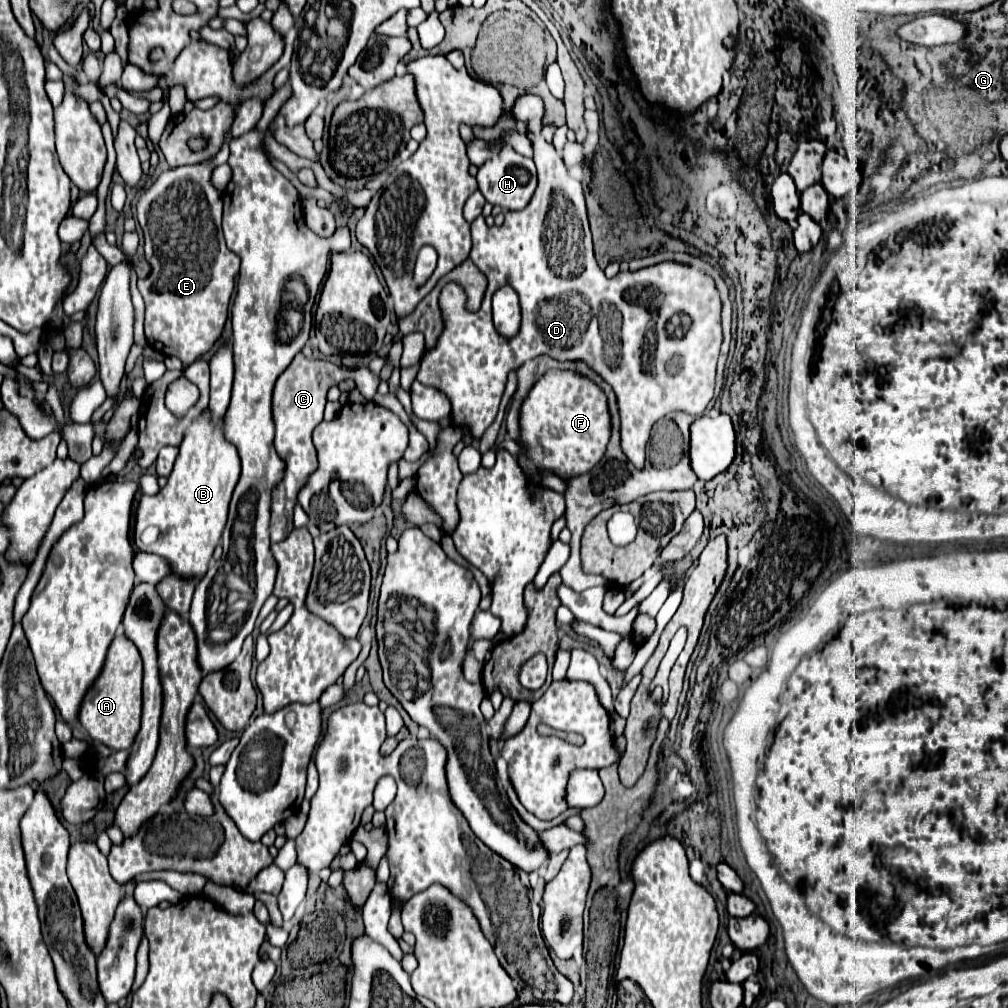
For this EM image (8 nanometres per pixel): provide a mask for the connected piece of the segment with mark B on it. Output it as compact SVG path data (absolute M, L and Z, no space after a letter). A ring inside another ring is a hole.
M206 408L198 418L192 420L188 432L184 434L168 484L156 496L142 496L140 500L134 530L134 542L138 550L166 558L172 564L174 574L180 574L182 578L202 578L222 536L228 504L238 478L240 456L236 446L224 436L224 418L216 418L210 408ZM148 526L160 528L158 540L150 546L140 540Z

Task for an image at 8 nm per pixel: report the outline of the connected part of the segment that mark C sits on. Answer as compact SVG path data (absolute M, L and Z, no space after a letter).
M302 352L296 354L292 364L276 380L274 394L272 394L272 416L274 416L274 424L276 424L274 448L286 466L284 466L282 480L272 490L272 508L270 508L270 512L272 512L270 540L272 542L282 542L290 534L292 512L294 512L294 506L298 500L298 492L304 488L308 478L318 468L316 448L312 444L312 432L324 418L326 394L332 386L336 386L348 378L357 384L357 388L367 401L374 398L380 378L372 376L372 372L368 368L352 370L352 368L336 366L328 360L308 360Z

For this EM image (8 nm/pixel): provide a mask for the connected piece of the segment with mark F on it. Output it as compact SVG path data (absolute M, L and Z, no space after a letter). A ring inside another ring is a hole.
M548 370L548 374L542 374L538 382L530 388L526 398L520 406L520 438L518 438L518 464L522 472L528 476L528 480L534 486L542 486L540 474L550 472L562 480L574 478L576 474L590 472L606 454L606 446L612 436L612 418L608 410L608 398L604 390L590 380L588 376L574 372L574 370Z

